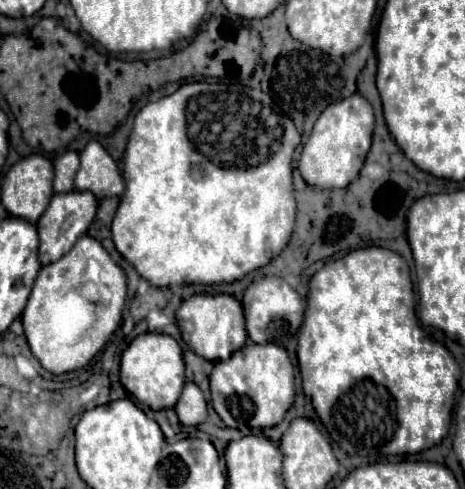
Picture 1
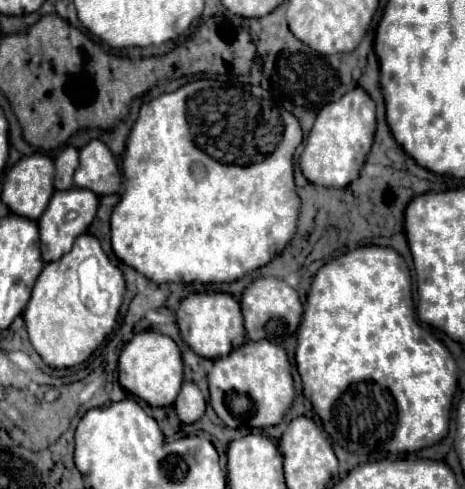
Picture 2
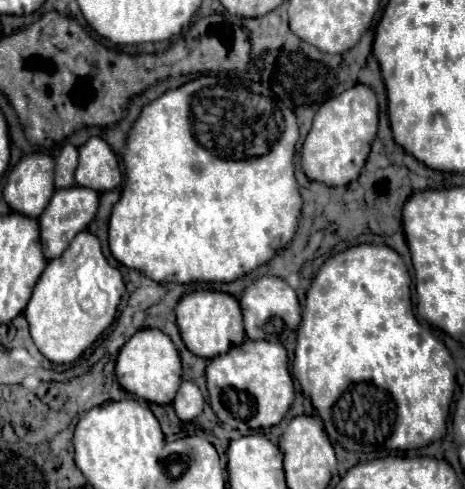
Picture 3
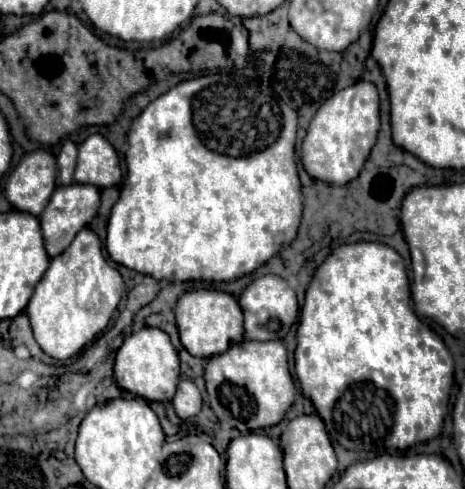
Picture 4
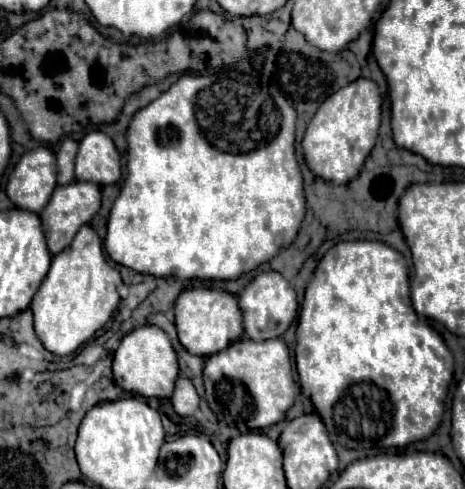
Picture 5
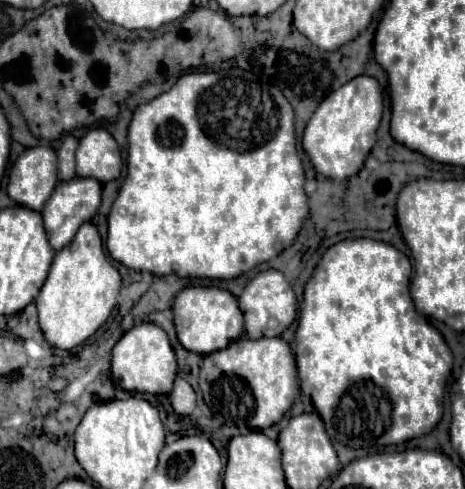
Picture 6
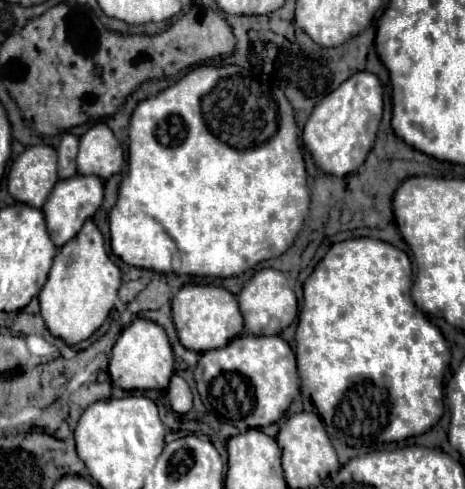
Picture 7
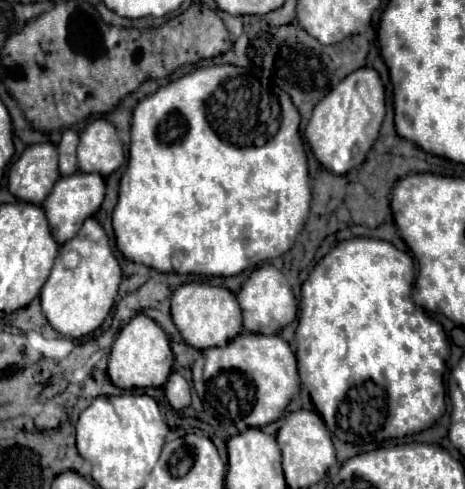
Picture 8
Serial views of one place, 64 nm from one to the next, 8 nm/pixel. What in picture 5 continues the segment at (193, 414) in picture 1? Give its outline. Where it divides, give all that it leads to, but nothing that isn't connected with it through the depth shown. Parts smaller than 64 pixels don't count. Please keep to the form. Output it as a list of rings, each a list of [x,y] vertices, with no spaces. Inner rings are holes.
[[[178,378],[174,394],[172,394],[172,406],[174,406],[176,414],[180,414],[180,416],[194,414],[198,408],[198,402],[200,402],[200,398],[198,398],[192,382],[186,378]]]

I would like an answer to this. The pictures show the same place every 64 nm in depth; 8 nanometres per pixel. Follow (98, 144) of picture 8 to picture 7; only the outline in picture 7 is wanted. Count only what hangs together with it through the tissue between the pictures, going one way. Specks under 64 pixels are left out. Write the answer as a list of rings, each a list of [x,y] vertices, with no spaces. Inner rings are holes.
[[[104,122],[94,124],[86,134],[82,134],[78,148],[78,174],[94,174],[106,180],[120,172],[122,164],[122,146]]]

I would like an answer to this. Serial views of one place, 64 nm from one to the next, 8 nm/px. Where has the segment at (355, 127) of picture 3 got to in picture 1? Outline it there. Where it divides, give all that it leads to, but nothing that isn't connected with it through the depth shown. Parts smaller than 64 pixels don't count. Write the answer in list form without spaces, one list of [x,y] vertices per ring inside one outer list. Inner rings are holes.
[[[352,94],[336,104],[330,104],[316,120],[308,142],[304,144],[298,170],[310,186],[320,188],[346,188],[358,178],[370,150],[374,130],[372,104],[362,94]]]

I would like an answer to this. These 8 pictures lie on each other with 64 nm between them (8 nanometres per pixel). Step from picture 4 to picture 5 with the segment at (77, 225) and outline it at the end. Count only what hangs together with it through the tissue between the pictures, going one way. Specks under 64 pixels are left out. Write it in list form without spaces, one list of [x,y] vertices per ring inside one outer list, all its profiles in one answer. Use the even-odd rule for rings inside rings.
[[[72,182],[72,184],[66,184],[66,186],[56,186],[56,192],[52,194],[44,212],[40,212],[40,220],[42,220],[44,234],[46,234],[48,250],[52,254],[62,252],[70,244],[74,234],[80,230],[80,226],[84,226],[92,220],[92,216],[98,212],[98,208],[100,208],[100,186],[98,184]]]

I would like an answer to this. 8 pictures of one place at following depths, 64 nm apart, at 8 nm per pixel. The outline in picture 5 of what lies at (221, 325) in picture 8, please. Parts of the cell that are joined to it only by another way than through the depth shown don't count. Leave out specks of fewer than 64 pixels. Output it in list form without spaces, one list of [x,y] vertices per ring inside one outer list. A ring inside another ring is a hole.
[[[190,288],[184,290],[174,306],[176,328],[182,346],[196,356],[210,356],[228,348],[228,344],[242,338],[242,312],[232,294],[216,288]]]

